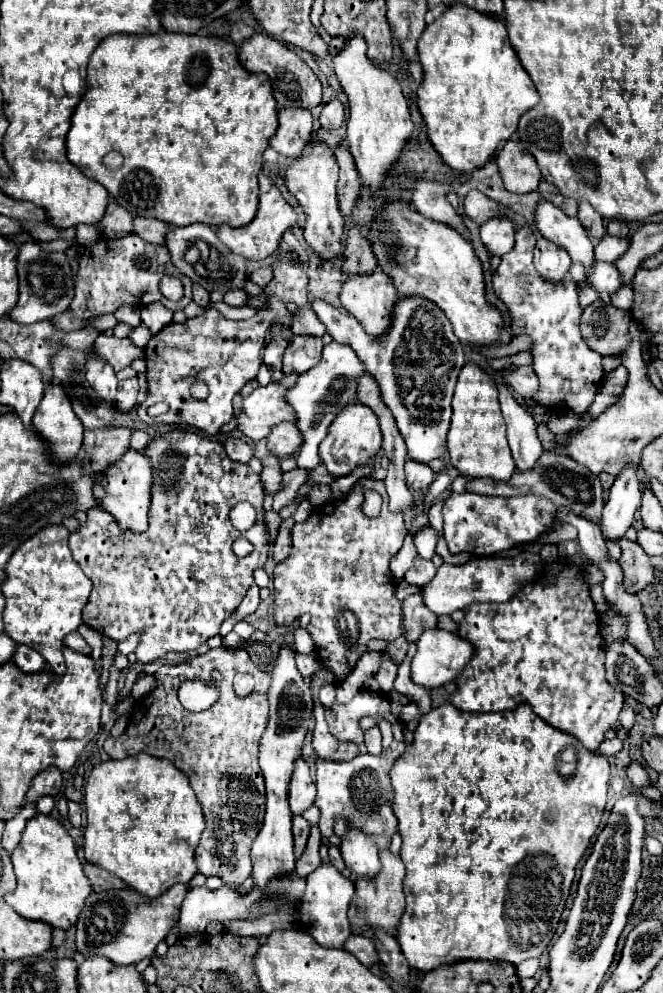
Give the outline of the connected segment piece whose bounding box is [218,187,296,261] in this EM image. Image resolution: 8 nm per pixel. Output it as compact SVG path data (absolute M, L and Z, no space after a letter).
M272 187L268 193L262 193L262 195L260 195L258 213L256 213L256 217L252 219L252 223L248 223L246 227L240 227L240 229L232 229L232 227L228 227L228 225L220 225L220 227L218 227L218 239L220 239L232 253L238 253L240 257L246 257L246 259L250 259L250 261L262 261L262 259L270 257L270 255L276 251L282 233L284 233L286 229L290 229L294 223L296 223L296 213L294 213L294 209L284 201L284 197L282 197L282 193L278 191L278 187Z

